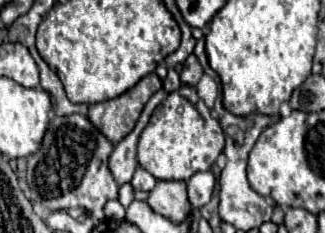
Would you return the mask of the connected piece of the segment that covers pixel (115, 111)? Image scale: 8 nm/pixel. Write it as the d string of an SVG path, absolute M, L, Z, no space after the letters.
M148 74L122 96L92 104L88 110L88 120L112 144L118 144L130 132L130 128L134 128L148 98L160 88L162 88L162 80L156 74Z

